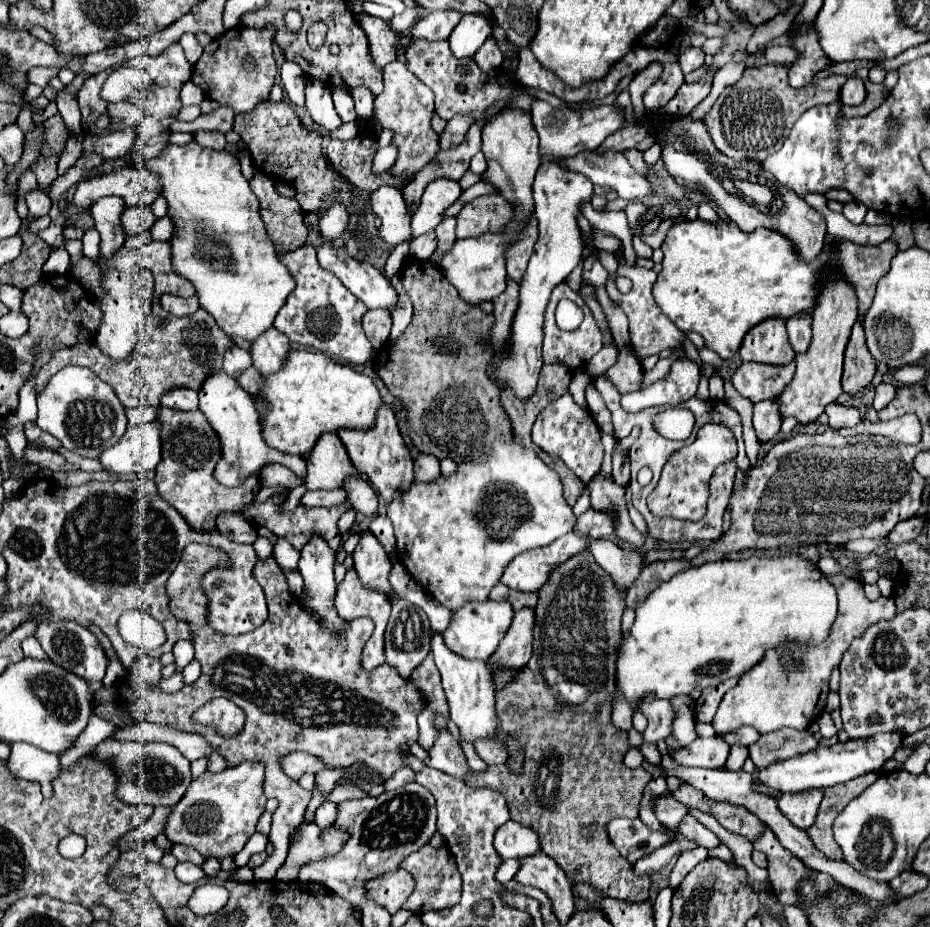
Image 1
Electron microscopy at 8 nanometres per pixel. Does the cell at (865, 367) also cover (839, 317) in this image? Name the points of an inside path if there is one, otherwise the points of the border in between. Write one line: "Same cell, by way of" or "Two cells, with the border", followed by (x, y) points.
Two cells, with the border (843, 393), (842, 371), (844, 366), (844, 353), (853, 326), (856, 324), (856, 321), (858, 319)

